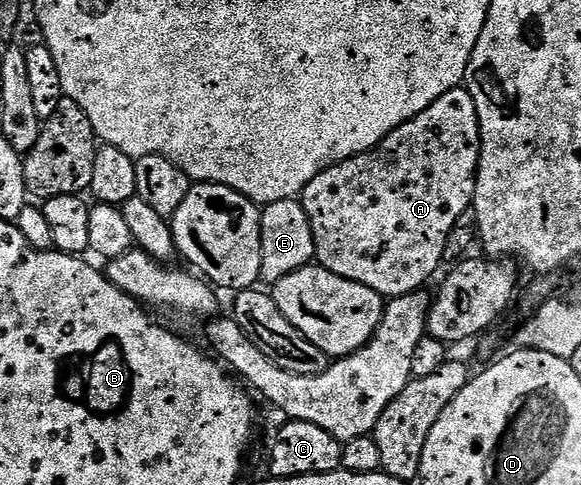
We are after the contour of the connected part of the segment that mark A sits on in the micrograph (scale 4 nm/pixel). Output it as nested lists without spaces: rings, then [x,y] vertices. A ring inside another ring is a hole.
[[[465,88],[445,92],[432,106],[425,108],[413,120],[401,124],[391,135],[375,149],[359,154],[344,162],[331,166],[325,172],[313,176],[301,195],[305,212],[309,216],[309,224],[313,228],[313,244],[318,265],[324,266],[329,272],[341,276],[345,280],[353,280],[357,284],[365,284],[365,288],[373,288],[373,292],[383,295],[384,299],[399,298],[402,294],[414,294],[428,284],[427,281],[435,274],[438,266],[444,265],[443,253],[453,226],[461,214],[473,206],[475,200],[475,177],[479,171],[479,117],[477,104],[473,104],[473,96]]]

